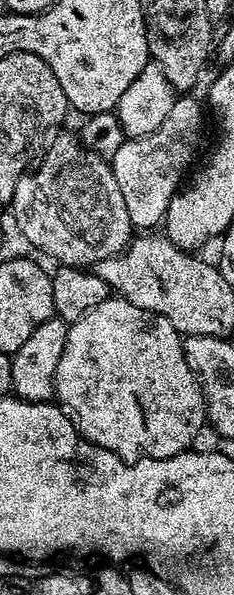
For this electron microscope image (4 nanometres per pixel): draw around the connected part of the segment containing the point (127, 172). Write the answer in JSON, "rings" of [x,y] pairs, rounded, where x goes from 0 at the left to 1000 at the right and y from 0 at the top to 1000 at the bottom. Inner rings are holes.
{"rings":[[[812,156],[765,158],[718,197],[701,197],[701,205],[684,208],[684,217],[577,234],[543,232],[479,264],[496,311],[513,311],[560,383],[671,383],[658,380],[671,375],[679,380],[705,370],[718,345],[782,313],[778,299],[863,234],[863,173],[829,163]]]}

